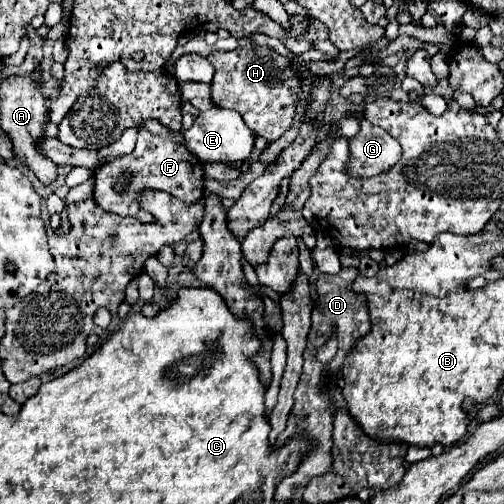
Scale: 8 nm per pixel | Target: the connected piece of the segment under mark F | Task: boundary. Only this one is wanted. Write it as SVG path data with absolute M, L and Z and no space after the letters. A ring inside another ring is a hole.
M139 130L135 150L127 156L115 156L99 164L93 172L93 180L93 198L103 210L121 216L133 216L143 222L147 222L147 212L143 212L135 200L141 188L165 190L185 204L193 204L203 198L203 166L197 156L185 148L179 132L173 132L171 136L155 136L147 130ZM117 182L123 182L121 192L115 190Z

